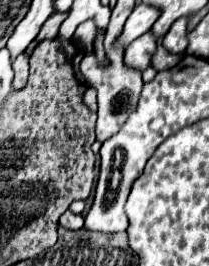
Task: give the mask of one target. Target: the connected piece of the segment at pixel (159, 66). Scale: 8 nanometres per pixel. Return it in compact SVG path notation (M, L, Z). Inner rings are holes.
M159 39L159 49L157 49L155 57L153 57L153 67L155 67L157 71L171 69L171 67L177 65L177 61L179 61L181 57L183 57L183 55L171 55L171 53L167 53L167 51L161 47L161 39Z

